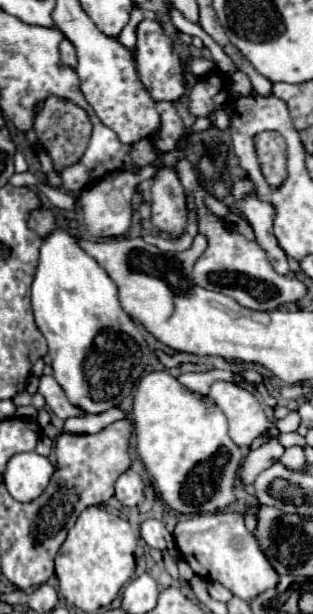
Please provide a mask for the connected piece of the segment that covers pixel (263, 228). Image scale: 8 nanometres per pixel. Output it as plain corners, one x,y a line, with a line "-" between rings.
245,176
245,178
239,178
237,182
233,182
229,194
225,198
215,198
213,194
207,192
207,198
203,200
203,204
207,206
207,212
219,216
219,218
225,218
231,210
243,214
243,218
251,224
253,232
255,232
255,240
257,244
267,252
269,260
271,260
271,266
279,272
279,274
289,274
289,258
285,254
285,250
279,246
275,234
273,234
273,220
275,220
275,206
271,206
271,202
265,202
261,200
257,194
255,194
255,186
251,186
251,180

